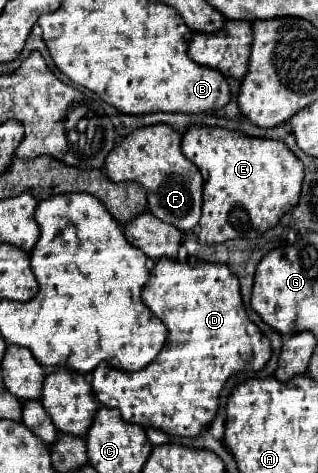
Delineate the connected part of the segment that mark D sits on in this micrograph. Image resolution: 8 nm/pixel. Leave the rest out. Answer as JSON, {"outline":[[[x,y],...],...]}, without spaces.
{"outline":[[[163,257],[155,263],[141,297],[149,311],[169,327],[169,335],[159,353],[159,361],[155,359],[145,369],[135,373],[117,371],[109,365],[99,365],[91,373],[93,393],[101,405],[119,409],[121,417],[127,423],[141,425],[145,429],[153,427],[167,435],[197,437],[213,423],[219,409],[219,397],[227,379],[241,371],[261,371],[271,357],[271,343],[247,317],[237,277],[225,265],[205,261],[201,265],[189,265]]]}

